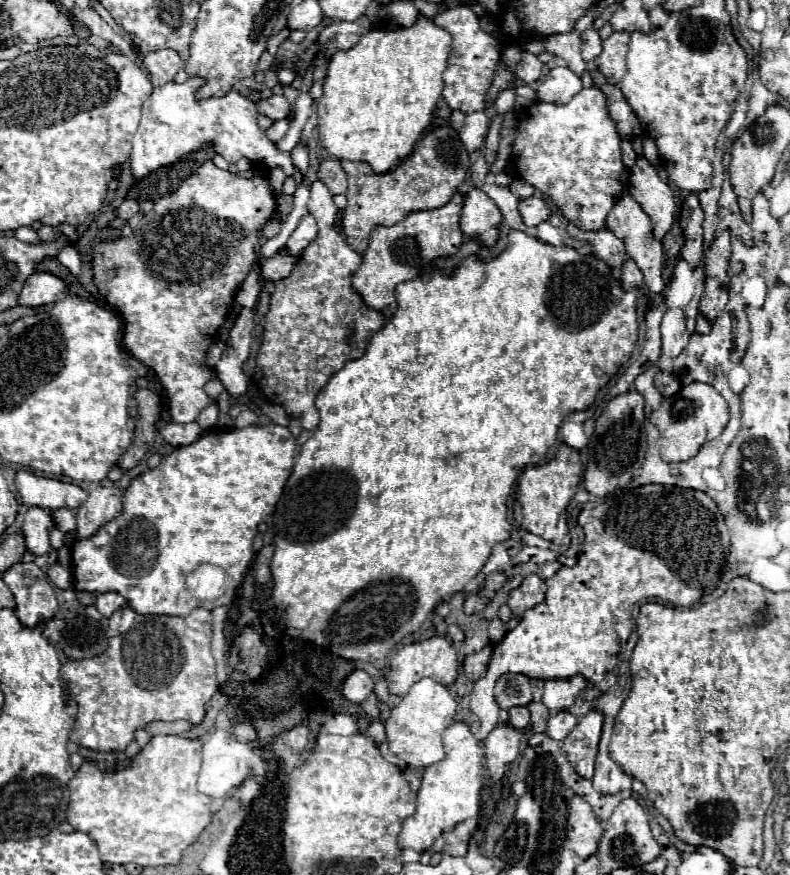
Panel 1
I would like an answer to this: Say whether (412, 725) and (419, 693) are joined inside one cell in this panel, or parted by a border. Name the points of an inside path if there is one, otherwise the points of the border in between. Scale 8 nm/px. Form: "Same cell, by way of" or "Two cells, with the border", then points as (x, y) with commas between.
Same cell, by way of (418, 709)

